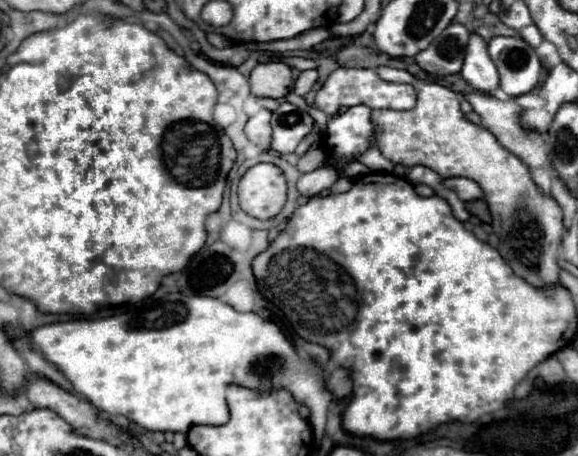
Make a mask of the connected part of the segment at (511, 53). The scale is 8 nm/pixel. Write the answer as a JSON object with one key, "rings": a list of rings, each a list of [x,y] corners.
{"rings":[[[496,36],[488,42],[488,50],[498,68],[504,94],[522,96],[538,86],[542,74],[540,58],[522,38]]]}

